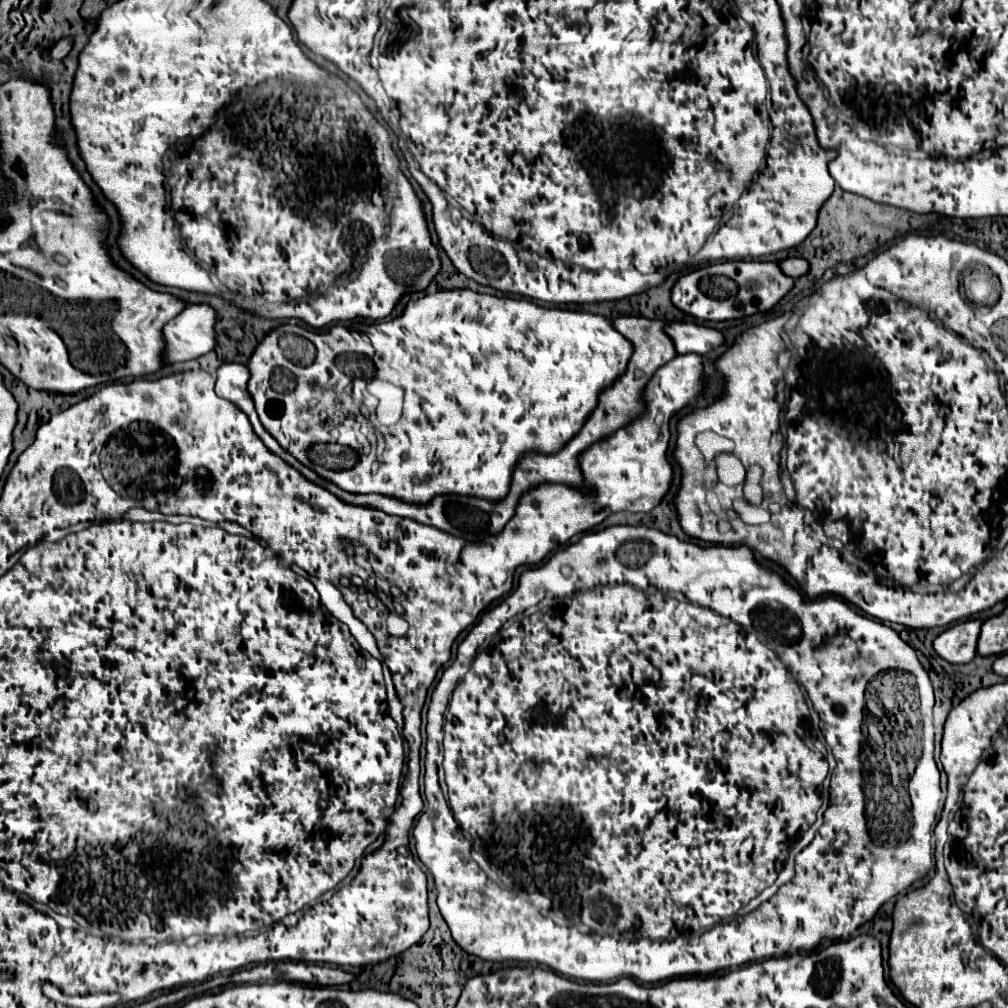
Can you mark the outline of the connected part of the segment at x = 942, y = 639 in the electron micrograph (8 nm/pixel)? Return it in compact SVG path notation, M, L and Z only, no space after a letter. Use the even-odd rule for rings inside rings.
M966 620L950 626L934 640L934 650L950 664L966 664L976 656L982 620Z

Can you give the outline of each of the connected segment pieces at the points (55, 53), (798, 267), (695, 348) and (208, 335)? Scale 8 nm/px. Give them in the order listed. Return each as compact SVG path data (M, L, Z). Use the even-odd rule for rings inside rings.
M62 38L60 42L54 44L54 48L52 48L52 58L54 58L54 60L62 60L62 58L66 58L68 52L72 50L72 46L74 46L72 38Z
M786 258L780 262L780 268L784 274L798 278L798 276L806 276L810 272L810 262L806 262L804 258Z
M672 322L666 328L666 332L674 340L678 354L686 354L686 352L708 354L724 344L722 332L694 322Z
M188 304L164 328L166 360L186 362L208 354L216 346L216 310L210 304Z

